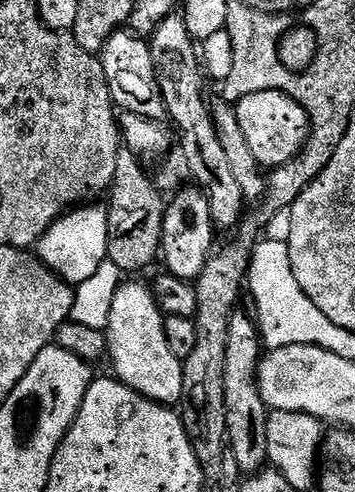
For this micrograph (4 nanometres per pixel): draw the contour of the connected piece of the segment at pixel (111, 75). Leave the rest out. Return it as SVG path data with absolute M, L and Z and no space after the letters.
M128 30L116 32L103 46L99 59L111 98L122 113L142 115L143 118L156 122L166 119L165 103L159 90L148 39L135 36Z

